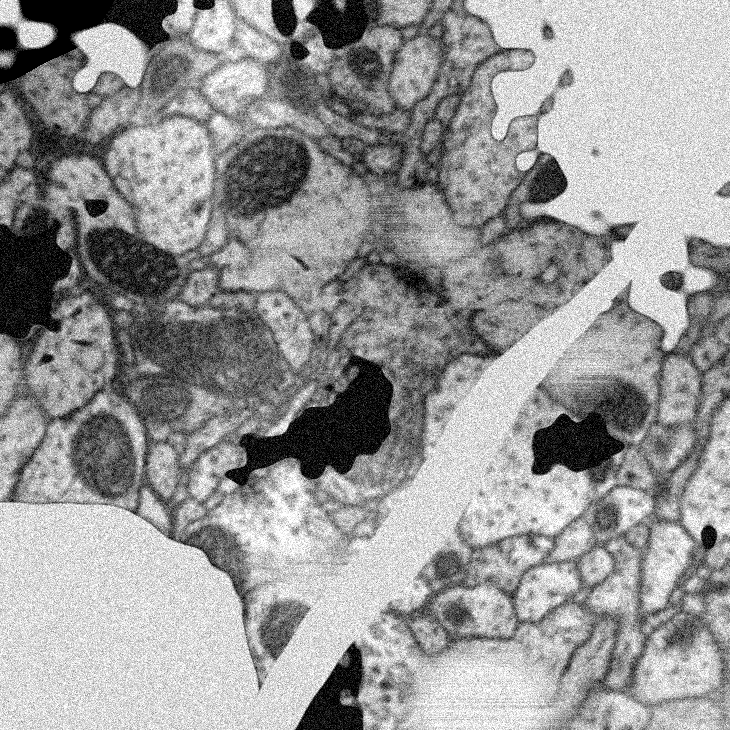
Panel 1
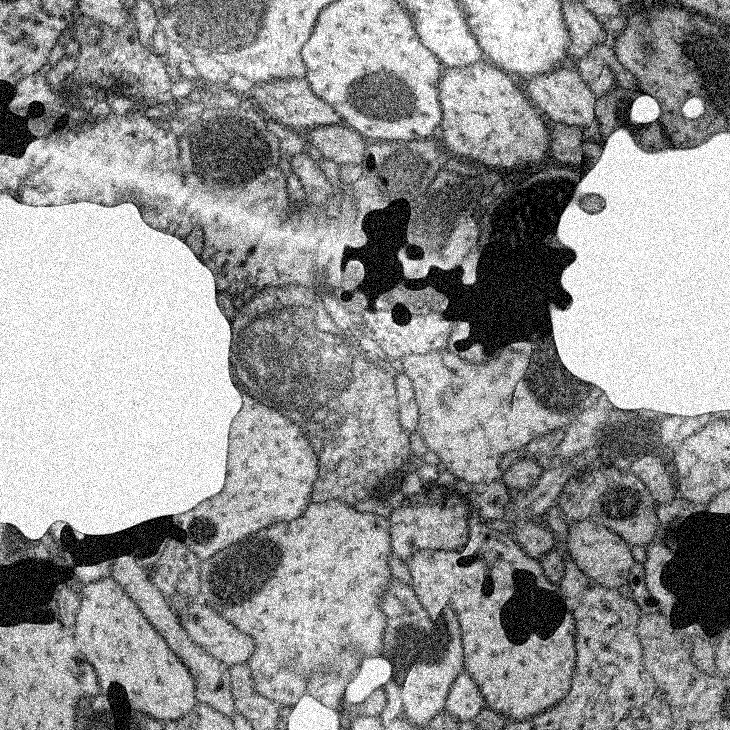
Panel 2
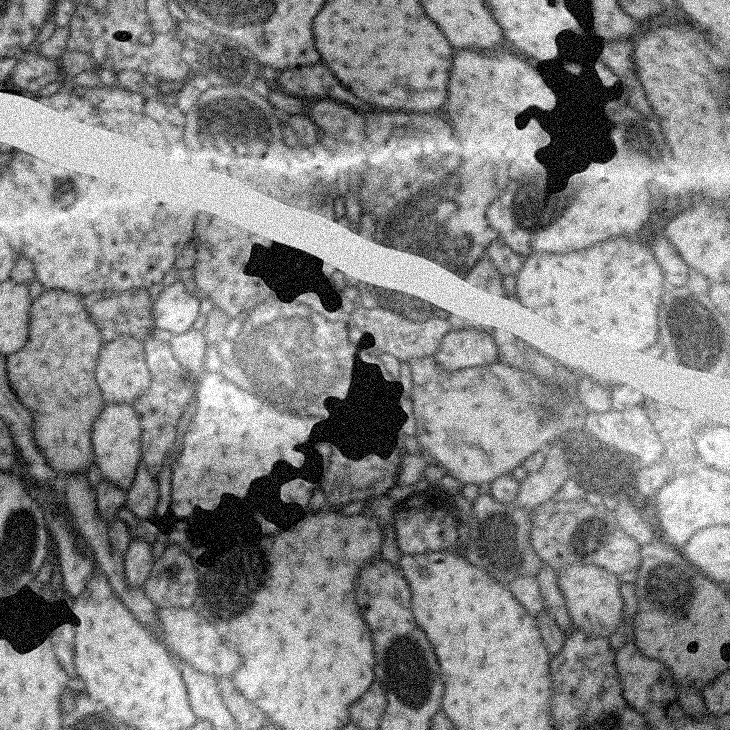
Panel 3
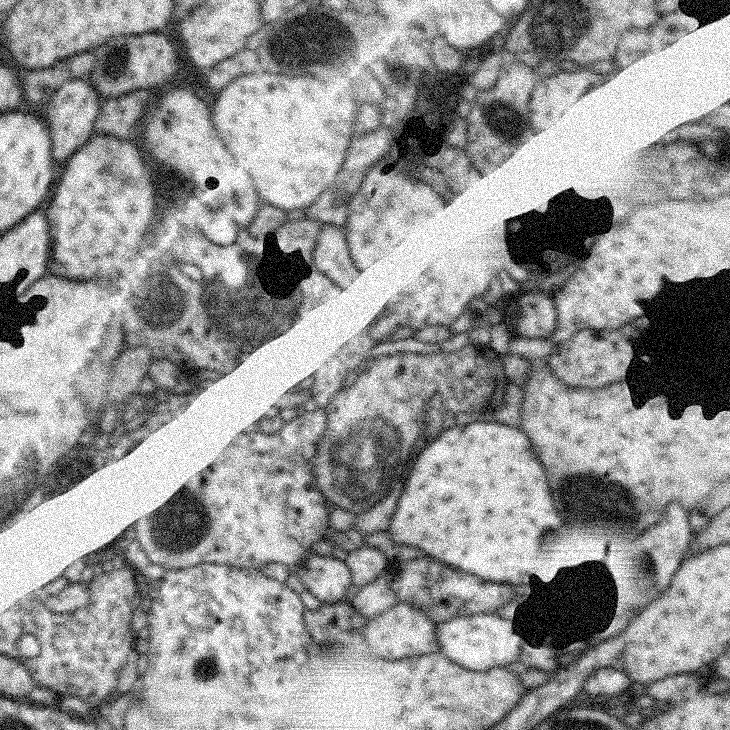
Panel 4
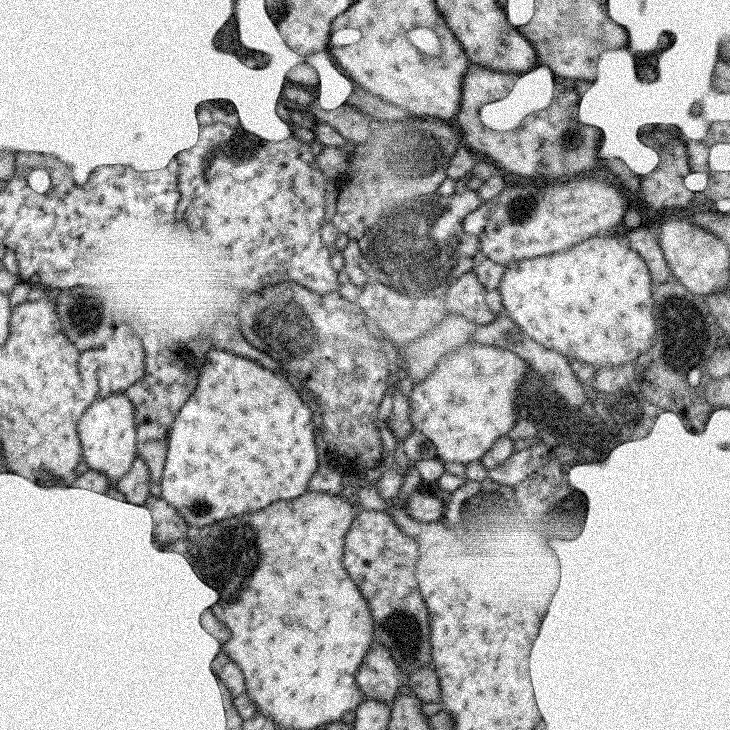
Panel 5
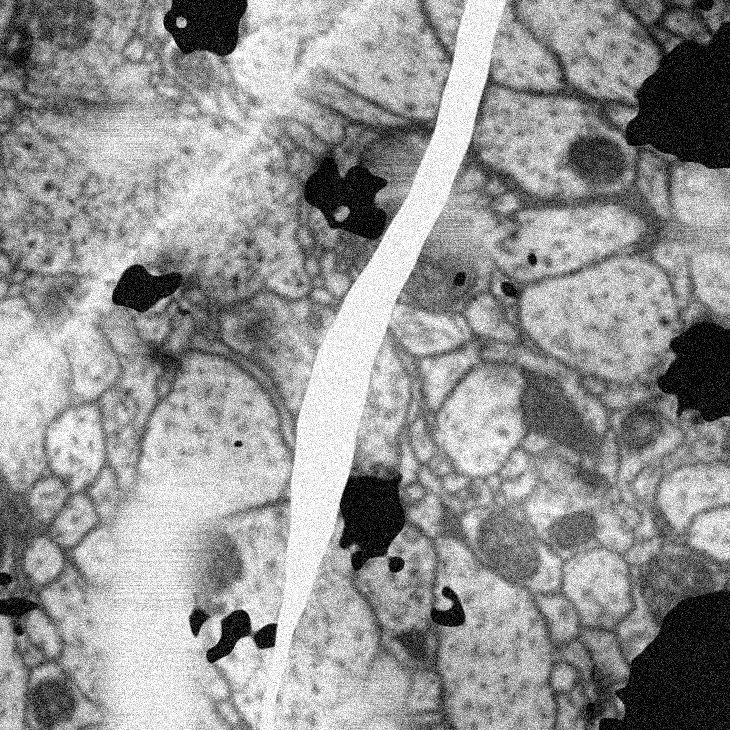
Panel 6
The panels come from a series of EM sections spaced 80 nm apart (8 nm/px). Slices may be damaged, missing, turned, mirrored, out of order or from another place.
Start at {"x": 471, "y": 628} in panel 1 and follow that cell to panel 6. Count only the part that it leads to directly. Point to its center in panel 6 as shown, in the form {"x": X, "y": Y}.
{"x": 95, "y": 370}

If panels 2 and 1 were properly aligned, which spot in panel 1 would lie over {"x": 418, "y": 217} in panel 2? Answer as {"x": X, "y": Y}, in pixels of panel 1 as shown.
{"x": 191, "y": 365}

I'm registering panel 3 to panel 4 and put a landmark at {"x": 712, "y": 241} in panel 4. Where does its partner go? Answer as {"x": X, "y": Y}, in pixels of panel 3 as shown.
{"x": 503, "y": 712}

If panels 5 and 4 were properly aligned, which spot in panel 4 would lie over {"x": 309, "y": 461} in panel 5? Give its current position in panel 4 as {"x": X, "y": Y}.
{"x": 495, "y": 428}

